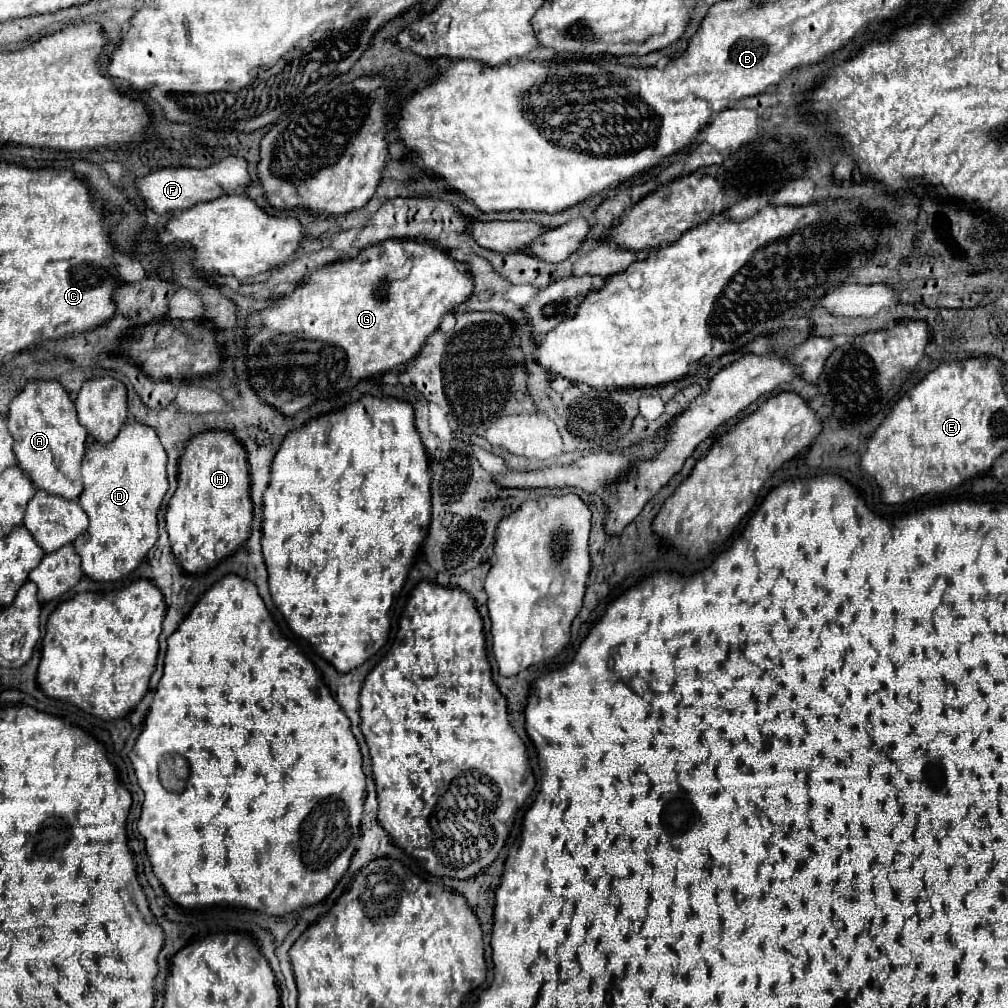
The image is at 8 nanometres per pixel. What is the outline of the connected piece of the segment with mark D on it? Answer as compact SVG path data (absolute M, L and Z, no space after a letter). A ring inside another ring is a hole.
M128 421L110 445L88 445L82 461L84 491L78 497L90 519L88 531L74 541L82 557L82 571L92 581L120 581L128 577L158 541L158 511L168 491L166 451L154 429Z

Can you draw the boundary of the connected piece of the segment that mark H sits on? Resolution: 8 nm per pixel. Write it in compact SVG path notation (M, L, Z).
M228 431L198 433L186 443L178 469L178 489L166 509L174 557L186 573L204 575L246 543L250 523L252 499L244 445Z

